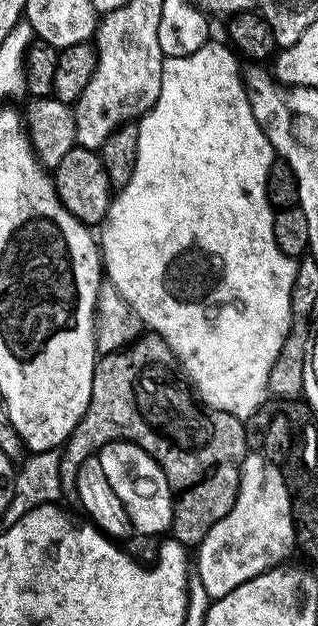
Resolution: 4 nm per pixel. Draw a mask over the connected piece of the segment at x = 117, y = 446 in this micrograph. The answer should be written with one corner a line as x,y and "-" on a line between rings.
112,441
100,449
96,456
109,481
110,488
118,495
122,506
126,508
132,530
144,536
156,536
171,529
173,520
172,490
161,466
152,456
132,442

